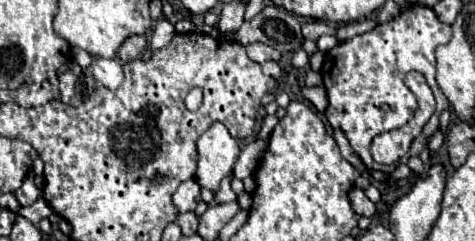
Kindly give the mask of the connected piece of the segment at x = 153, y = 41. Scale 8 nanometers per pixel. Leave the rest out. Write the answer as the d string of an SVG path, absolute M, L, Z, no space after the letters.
M160 18L160 20L156 22L156 26L154 26L154 32L152 32L152 38L150 38L150 48L152 48L152 50L164 48L164 46L172 40L174 34L176 34L174 26L172 26L166 18Z

